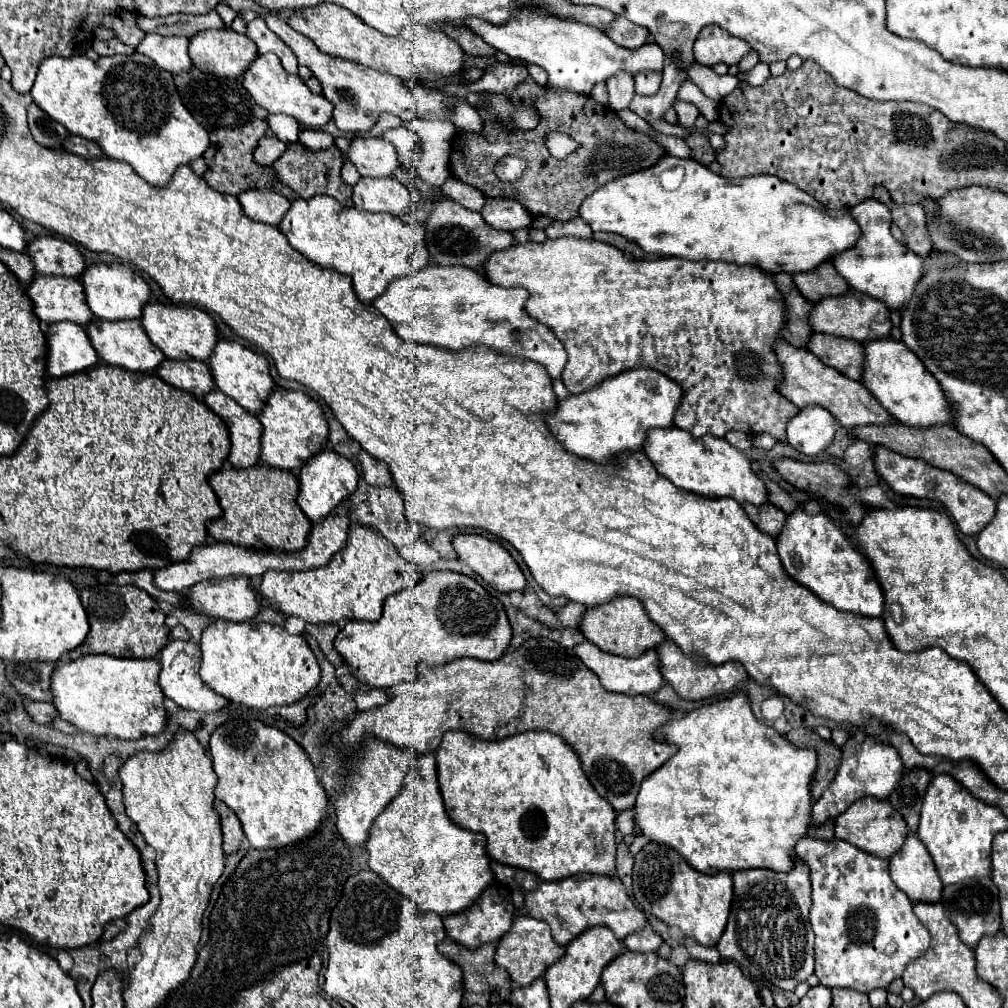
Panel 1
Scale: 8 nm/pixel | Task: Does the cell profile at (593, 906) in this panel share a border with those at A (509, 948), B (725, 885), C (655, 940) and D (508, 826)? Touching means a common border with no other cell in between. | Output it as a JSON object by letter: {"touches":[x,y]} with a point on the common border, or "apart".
{"A":{"touches":[549,927]},"B":{"touches":[639,906]},"C":{"touches":[633,932]},"D":{"touches":[575,874]}}

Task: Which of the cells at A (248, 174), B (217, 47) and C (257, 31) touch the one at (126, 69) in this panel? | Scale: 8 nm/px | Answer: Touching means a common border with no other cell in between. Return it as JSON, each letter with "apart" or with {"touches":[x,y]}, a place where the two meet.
{"A":{"touches":[191,113]},"B":"apart","C":"apart"}

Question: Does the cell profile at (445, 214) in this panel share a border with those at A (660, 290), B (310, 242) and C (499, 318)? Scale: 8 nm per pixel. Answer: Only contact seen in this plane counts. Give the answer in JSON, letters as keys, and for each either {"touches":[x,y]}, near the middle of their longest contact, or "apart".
{"A":{"touches":[496,251]},"B":{"touches":[425,244]},"C":{"touches":[455,265]}}

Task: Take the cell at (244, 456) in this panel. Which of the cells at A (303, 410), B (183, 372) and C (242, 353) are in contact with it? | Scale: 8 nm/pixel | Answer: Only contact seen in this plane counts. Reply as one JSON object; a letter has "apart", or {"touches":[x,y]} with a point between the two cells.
{"A":{"touches":[259,436]},"B":{"touches":[207,393]},"C":{"touches":[235,401]}}

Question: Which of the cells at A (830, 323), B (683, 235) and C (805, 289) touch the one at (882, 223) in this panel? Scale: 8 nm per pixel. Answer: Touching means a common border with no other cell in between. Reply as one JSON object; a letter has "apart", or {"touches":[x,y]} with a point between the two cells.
{"A":{"touches":[871,296]},"B":{"touches":[859,236]},"C":{"touches":[839,274]}}

